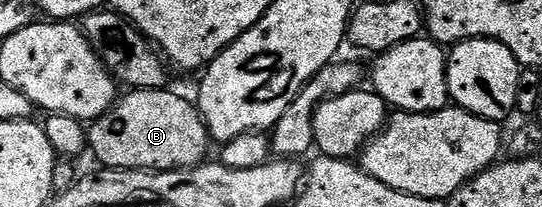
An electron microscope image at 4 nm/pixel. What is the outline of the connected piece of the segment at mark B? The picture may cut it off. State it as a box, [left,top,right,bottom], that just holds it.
[89,88,209,172]

